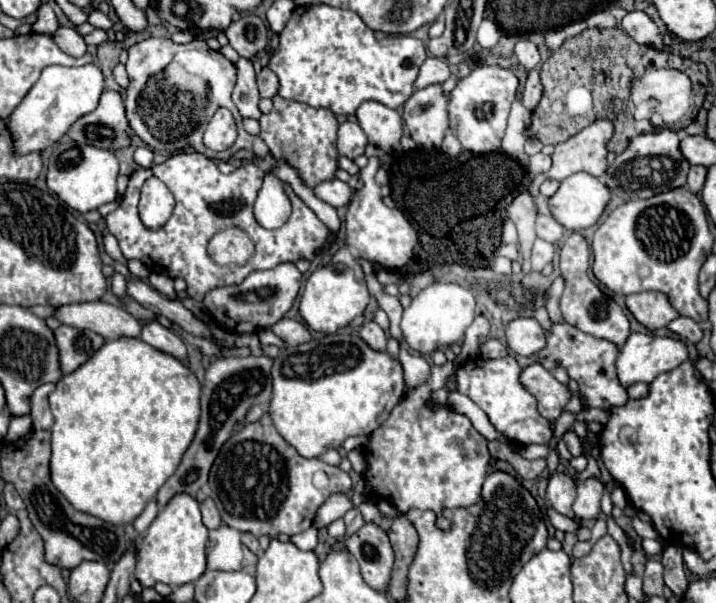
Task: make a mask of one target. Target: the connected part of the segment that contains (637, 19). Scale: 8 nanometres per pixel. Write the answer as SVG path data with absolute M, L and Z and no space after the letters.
M631 11L621 19L621 29L625 29L637 43L651 45L655 49L669 51L669 47L663 43L657 25L643 13L643 11Z

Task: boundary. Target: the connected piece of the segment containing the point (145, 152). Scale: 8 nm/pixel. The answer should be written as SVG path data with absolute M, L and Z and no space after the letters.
M139 147L135 151L135 161L141 165L141 167L151 167L151 161L153 161L153 151L149 147Z

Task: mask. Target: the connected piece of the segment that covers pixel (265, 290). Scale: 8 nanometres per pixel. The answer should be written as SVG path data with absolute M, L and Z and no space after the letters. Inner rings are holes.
M293 263L277 265L269 271L253 271L249 273L243 283L231 287L219 287L205 295L203 305L207 307L209 315L221 323L223 329L231 333L253 333L271 327L277 323L285 313L291 309L297 293L301 287L301 273ZM253 315L255 315L255 329L253 329Z

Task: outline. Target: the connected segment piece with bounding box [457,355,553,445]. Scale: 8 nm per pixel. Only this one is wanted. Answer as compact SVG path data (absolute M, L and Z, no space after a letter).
M475 357L465 361L457 371L457 391L467 395L475 405L479 405L495 429L503 431L517 445L531 443L549 443L553 431L549 423L537 413L537 401L519 385L521 367L513 357L503 359L483 359Z

